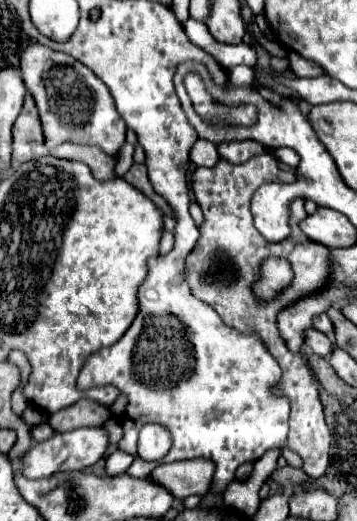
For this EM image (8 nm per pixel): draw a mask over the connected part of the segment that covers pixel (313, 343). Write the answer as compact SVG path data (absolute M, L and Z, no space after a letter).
M308 328L308 332L304 332L304 344L314 352L314 354L318 354L318 356L328 356L330 352L332 352L332 348L334 348L334 342L326 336L326 334L322 334L322 332L318 332L318 330L314 330L314 328Z

